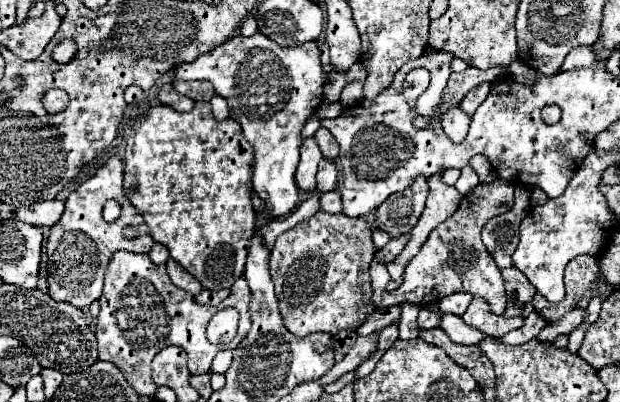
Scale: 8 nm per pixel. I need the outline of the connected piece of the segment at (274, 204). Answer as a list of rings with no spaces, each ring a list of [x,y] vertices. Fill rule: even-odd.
[[[260,32],[250,38],[234,36],[194,62],[176,66],[172,70],[172,80],[208,80],[216,94],[228,100],[230,118],[238,118],[246,140],[254,148],[251,177],[254,192],[268,202],[266,212],[258,214],[258,224],[292,212],[298,202],[294,170],[298,166],[298,148],[302,144],[300,130],[310,112],[322,104],[324,76],[316,42],[280,48]]]

